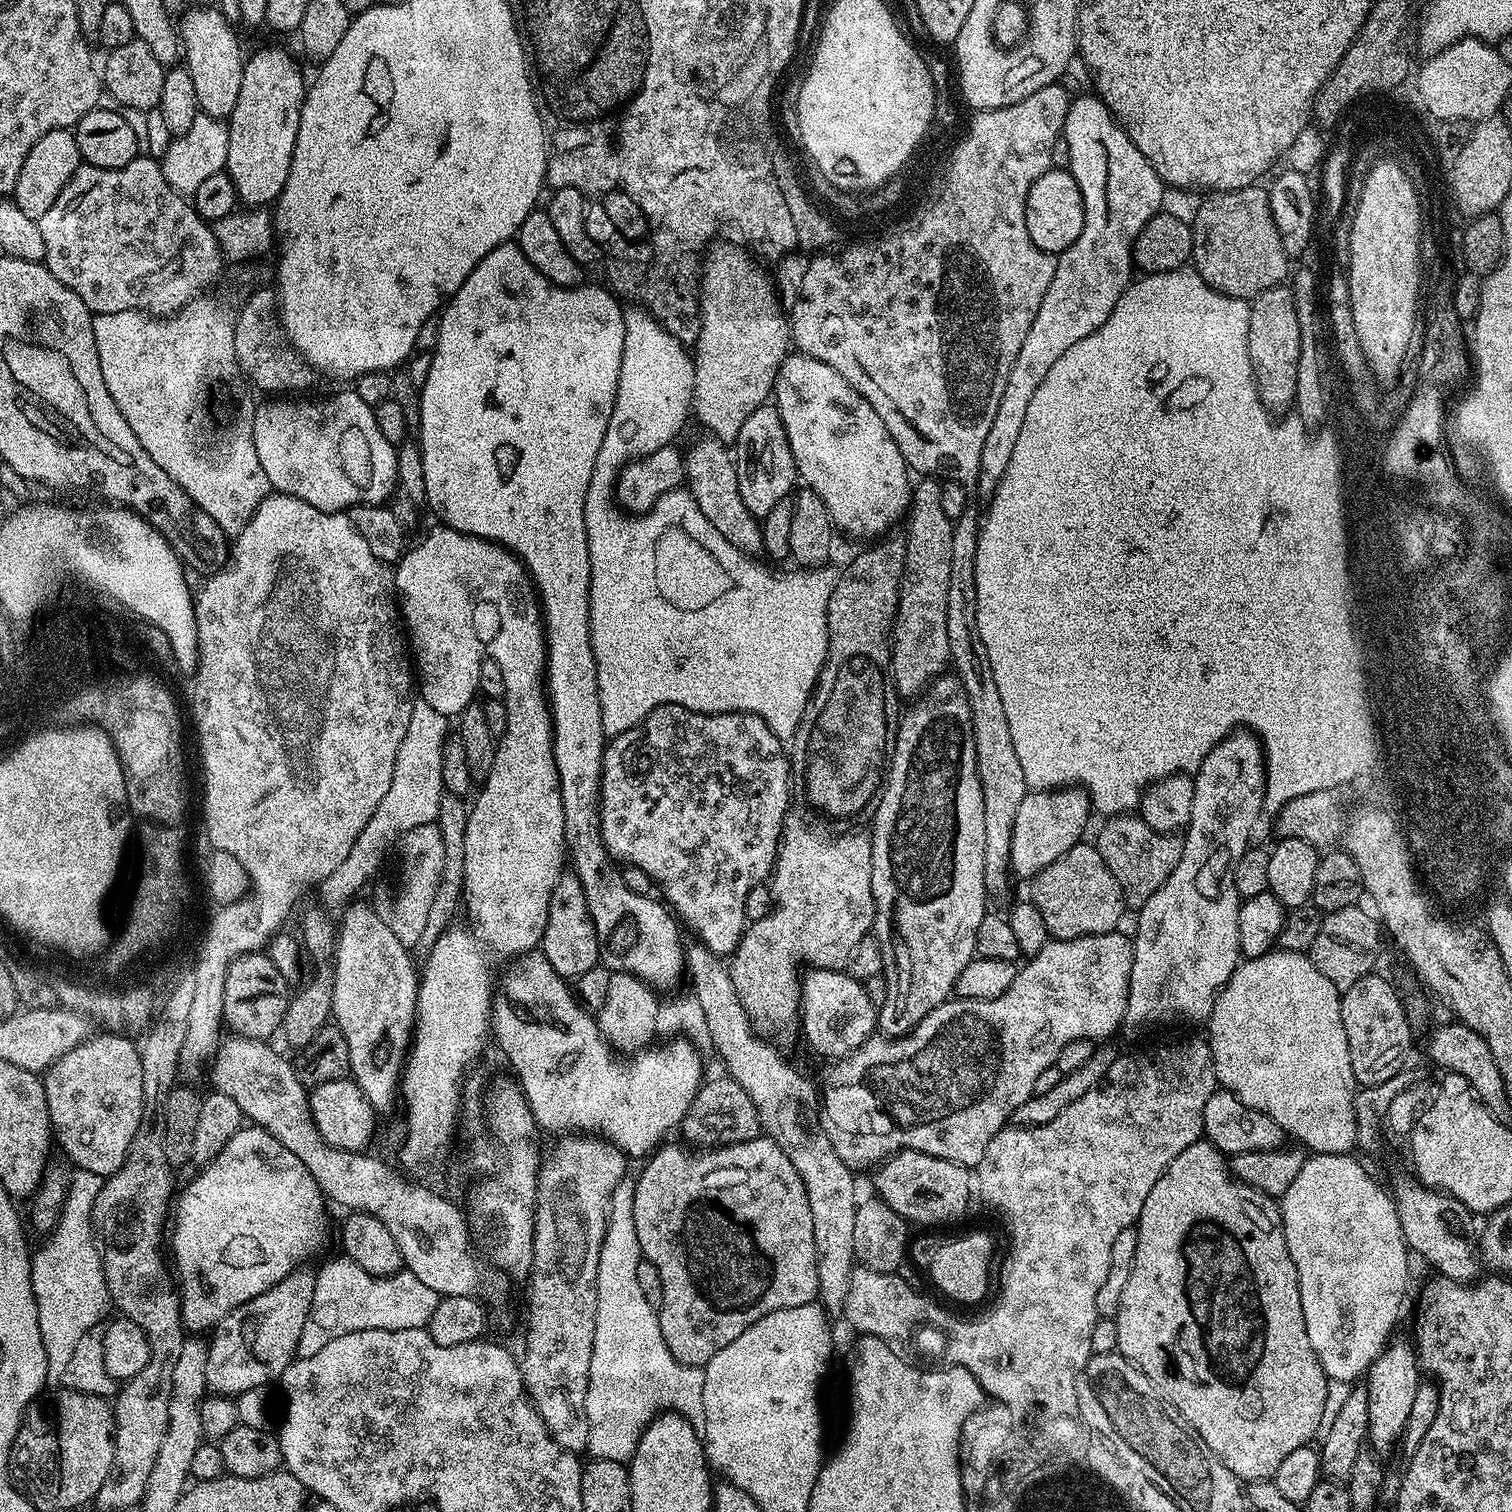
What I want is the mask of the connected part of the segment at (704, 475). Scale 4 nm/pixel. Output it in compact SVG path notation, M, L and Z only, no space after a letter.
M704 438L708 440L696 440L689 446L688 452L683 453L684 458L684 480L689 492L692 493L694 502L698 502L698 510L702 510L702 514L706 514L706 518L710 522L710 526L714 526L714 530L718 530L718 534L722 534L722 538L726 538L726 542L730 542L730 546L734 546L739 552L747 552L749 554L760 554L764 552L764 543L762 542L762 530L760 529L761 521L750 514L750 510L746 510L746 504L742 502L742 494L738 494L738 474L736 473L736 461L733 453L728 452L723 443L715 438Z

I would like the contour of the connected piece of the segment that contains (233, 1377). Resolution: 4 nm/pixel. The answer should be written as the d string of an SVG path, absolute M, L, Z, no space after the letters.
M308 1266L298 1267L289 1276L282 1278L282 1282L270 1286L270 1290L258 1294L222 1318L222 1322L211 1333L206 1362L206 1382L215 1395L235 1398L246 1390L254 1390L254 1386L271 1385L272 1380L279 1381L283 1377L284 1371L297 1359L298 1338L302 1338L302 1326L306 1326L306 1318L314 1302L315 1281L316 1272L313 1269L308 1269Z

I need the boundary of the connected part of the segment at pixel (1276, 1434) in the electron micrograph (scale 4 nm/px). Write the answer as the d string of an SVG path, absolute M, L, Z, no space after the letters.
M1202 1138L1186 1146L1186 1150L1182 1150L1182 1154L1178 1154L1178 1158L1166 1166L1162 1178L1154 1182L1154 1190L1146 1194L1142 1214L1134 1227L1138 1234L1138 1250L1134 1254L1134 1266L1130 1270L1130 1278L1126 1278L1126 1290L1122 1290L1122 1302L1114 1318L1118 1326L1119 1355L1129 1365L1137 1364L1140 1367L1139 1375L1172 1403L1174 1410L1182 1414L1185 1422L1237 1479L1241 1482L1273 1479L1286 1454L1294 1454L1294 1450L1311 1445L1316 1432L1318 1436L1321 1431L1320 1423L1326 1410L1330 1383L1306 1334L1306 1318L1302 1318L1302 1298L1298 1290L1298 1271L1287 1250L1281 1205L1273 1197L1236 1179L1225 1153L1219 1152L1208 1139Z

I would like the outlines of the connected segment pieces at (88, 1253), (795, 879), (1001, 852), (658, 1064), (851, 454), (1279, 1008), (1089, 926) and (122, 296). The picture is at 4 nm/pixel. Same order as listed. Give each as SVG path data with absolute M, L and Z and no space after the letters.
M79 1170L71 1173L68 1182L68 1197L64 1199L64 1209L60 1211L60 1220L56 1227L47 1233L44 1245L31 1253L32 1258L32 1289L35 1294L35 1302L38 1306L38 1324L42 1333L42 1342L46 1349L47 1382L49 1389L56 1389L63 1385L66 1368L70 1364L75 1347L79 1339L97 1327L107 1308L111 1305L111 1296L108 1292L108 1283L105 1280L104 1257L102 1249L97 1241L92 1227L92 1207L96 1201L96 1195L102 1190L105 1177Z
M796 820L785 823L770 877L772 911L745 927L728 964L734 990L757 1036L797 1035L800 964L843 969L850 950L871 933L876 913L870 890L871 865L872 837L867 831L827 836Z
M969 506L962 510L962 514L952 525L952 549L950 550L950 590L946 594L946 638L950 638L950 664L960 677L960 685L964 687L964 693L970 706L970 718L974 730L974 750L976 751L976 769L978 778L982 782L982 815L986 822L986 862L984 863L984 885L989 897L1004 896L1008 892L1008 883L1014 880L1012 875L1012 863L1010 862L1010 838L1014 838L1014 818L1018 814L1018 806L1022 806L1022 798L1028 795L1030 789L1026 778L1022 775L1022 765L1018 763L1018 753L1014 750L1014 738L1010 738L1010 725L1006 722L1006 709L1002 706L1002 697L998 694L998 686L994 683L994 670L990 670L990 658L986 655L986 646L982 646L982 638L978 638L978 620L976 618L976 543L980 525L978 523L978 512L976 516L975 507Z
M533 950L519 958L513 959L505 968L508 969L505 970L504 977L501 980L499 977L498 987L495 989L492 997L490 1032L494 1037L494 1044L496 1040L497 1046L504 1051L504 1056L508 1059L509 1066L513 1068L511 1071L514 1073L520 1089L524 1092L526 1102L534 1114L537 1129L544 1131L545 1128L548 1132L560 1132L556 1134L599 1134L609 1144L613 1144L615 1148L620 1149L625 1157L647 1157L665 1139L663 1136L672 1127L675 1129L682 1124L684 1116L690 1110L691 1103L694 1102L694 1098L700 1090L702 1085L702 1077L700 1078L700 1075L703 1074L704 1068L700 1065L700 1058L702 1056L697 1051L696 1046L689 1039L672 1038L667 1042L660 1042L662 1044L657 1043L655 1046L641 1048L640 1051L631 1053L627 1059L621 1058L614 1051L612 1045L600 1035L599 1023L585 1009L580 1007L580 1002L576 999L569 981L565 980L563 976L559 976L554 970L554 966L550 966L550 962L546 962L543 951Z
M803 354L785 356L776 374L774 403L782 418L782 426L786 426L797 477L803 487L814 490L814 494L826 502L826 510L839 531L841 528L852 536L880 538L895 529L892 527L899 520L901 523L905 519L910 507L910 469L904 463L894 438L890 438L890 430L886 430L882 418L874 414L874 406L855 392L834 366L826 366L826 362Z
M1273 950L1267 952L1265 956L1260 956L1257 960L1245 959L1241 963L1239 968L1234 970L1234 974L1226 982L1226 986L1220 989L1220 996L1214 1002L1214 1010L1212 1015L1208 1017L1206 1021L1206 1039L1210 1046L1210 1054L1212 1055L1212 1061L1214 1062L1214 1074L1216 1075L1217 1085L1223 1091L1234 1094L1234 1098L1238 1098L1238 1102L1242 1102L1242 1106L1250 1106L1250 1110L1258 1110L1258 1114L1266 1114L1266 1118L1270 1118L1274 1122L1278 1122L1278 1126L1284 1131L1285 1137L1291 1138L1292 1136L1297 1145L1303 1146L1309 1153L1315 1154L1320 1153L1342 1155L1344 1153L1351 1153L1353 1149L1357 1147L1356 1143L1356 1097L1358 1095L1358 1085L1354 1078L1354 1070L1350 1066L1350 1046L1348 1045L1348 1039L1346 1038L1346 1030L1342 1026L1342 1006L1340 1005L1340 998L1342 992L1341 989L1334 986L1334 982L1330 982L1330 978L1326 978L1326 974L1322 974L1322 970L1318 970L1318 966L1314 966L1314 962L1305 953L1302 952L1285 952L1283 950Z
M1088 842L1075 844L1062 858L1054 858L1046 870L1032 877L1030 887L1032 904L1038 906L1038 914L1042 914L1049 937L1054 940L1115 932L1126 913L1124 891L1118 878L1114 878L1099 850Z
M136 155L129 164L121 168L99 168L93 164L81 163L80 167L74 170L70 182L66 182L62 194L58 194L54 206L50 206L50 210L46 210L46 214L42 214L38 221L42 230L42 242L46 242L43 263L50 270L50 274L54 274L54 278L58 278L58 282L62 282L62 286L74 290L74 294L78 294L78 298L82 298L88 311L93 314L98 312L114 314L122 310L147 310L156 318L174 316L185 305L196 299L205 290L210 289L208 287L220 276L220 267L225 267L226 264L220 250L220 243L216 241L215 231L210 227L209 221L203 220L191 203L181 193L175 192L170 186L170 182L166 182L160 169L159 159L151 160L150 157L144 155Z

